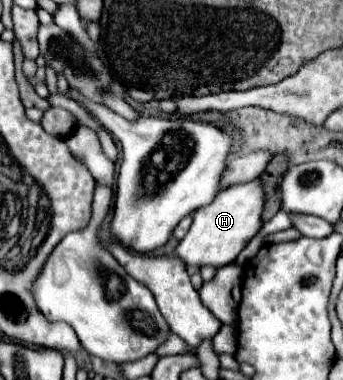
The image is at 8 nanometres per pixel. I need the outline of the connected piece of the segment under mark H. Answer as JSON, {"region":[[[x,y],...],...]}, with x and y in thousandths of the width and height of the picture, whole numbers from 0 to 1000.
{"region":[[[726,476],[726,482],[697,482],[697,487],[673,487],[650,503],[633,508],[633,518],[598,539],[598,545],[580,545],[569,561],[563,561],[563,592],[545,613],[545,624],[534,624],[522,634],[522,645],[510,650],[510,676],[522,676],[545,703],[598,703],[598,697],[615,697],[615,703],[650,703],[650,697],[668,697],[691,682],[691,671],[703,666],[703,655],[732,634],[732,624],[761,603],[761,555],[767,555],[767,503],[761,503],[761,482],[755,476]]]}

